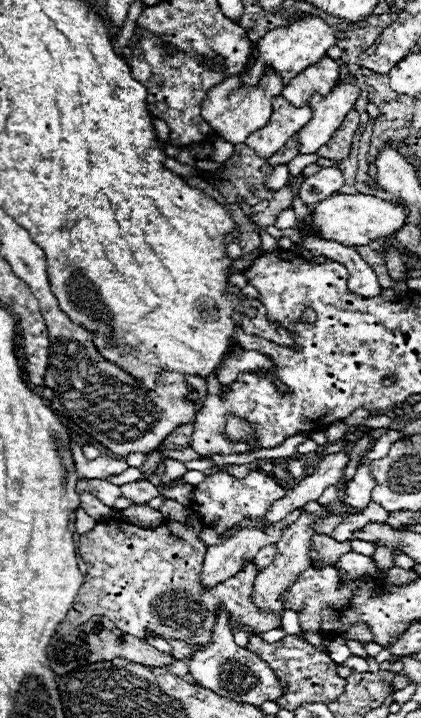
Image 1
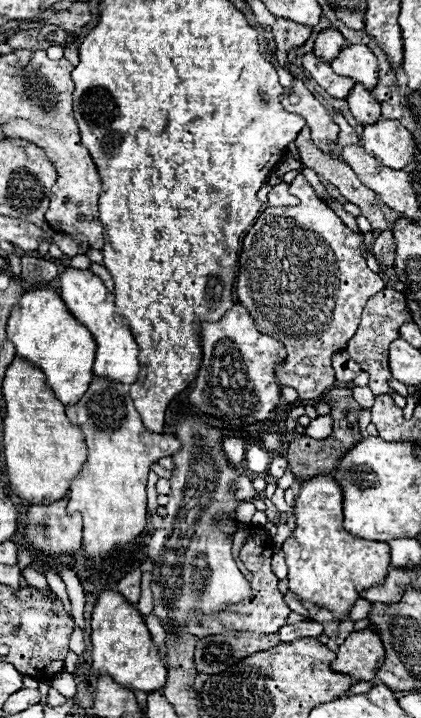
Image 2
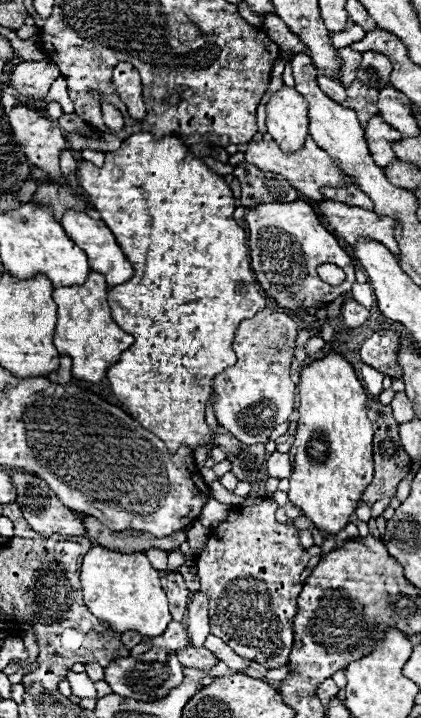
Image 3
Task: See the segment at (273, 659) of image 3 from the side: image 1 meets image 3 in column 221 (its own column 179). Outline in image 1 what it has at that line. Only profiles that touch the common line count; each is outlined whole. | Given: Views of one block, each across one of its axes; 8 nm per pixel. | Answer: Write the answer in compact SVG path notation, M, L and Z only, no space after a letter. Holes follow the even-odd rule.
M190 512L190 516L194 520L192 528L172 522L172 528L170 524L164 524L158 530L146 530L126 522L106 520L82 534L80 555L87 565L85 582L60 628L66 628L68 624L80 626L88 622L90 616L98 614L112 620L122 632L138 638L146 638L146 634L156 632L162 638L180 638L188 644L206 646L216 622L214 612L218 602L226 606L230 616L254 626L258 634L280 628L280 616L260 612L250 602L252 586L258 576L252 564L210 592L200 586L198 576L206 554L206 546L200 540L204 526L198 522L194 512Z

